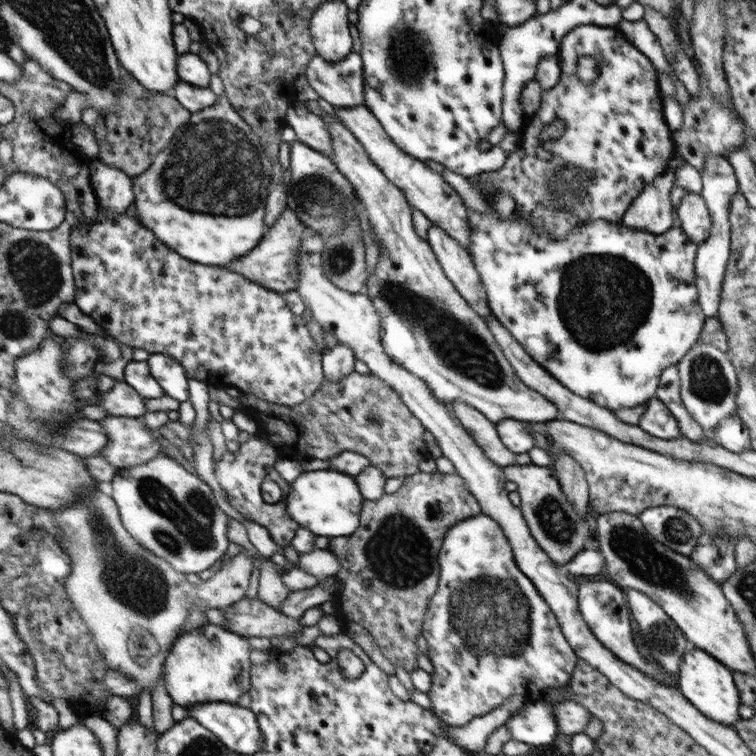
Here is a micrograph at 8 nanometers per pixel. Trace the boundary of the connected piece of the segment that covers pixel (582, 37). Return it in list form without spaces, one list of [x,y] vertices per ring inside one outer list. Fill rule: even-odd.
[[[589,24],[578,25],[565,34],[559,48],[558,58],[561,68],[558,84],[552,90],[543,91],[541,107],[537,112],[528,116],[524,114],[524,118],[527,118],[527,120],[520,129],[522,137],[519,141],[518,149],[508,153],[502,168],[498,168],[490,176],[495,180],[496,190],[508,193],[514,198],[515,211],[529,220],[529,223],[533,226],[533,231],[552,234],[552,238],[560,238],[562,240],[567,237],[566,234],[569,235],[571,233],[574,227],[590,223],[591,220],[604,219],[609,223],[620,222],[625,210],[628,210],[629,204],[632,204],[634,198],[667,167],[667,162],[675,152],[675,145],[672,138],[673,132],[669,129],[664,118],[657,70],[638,48],[626,40],[619,28],[612,30],[612,27],[599,27]],[[580,58],[594,58],[600,69],[599,77],[590,84],[584,84],[575,73]]]

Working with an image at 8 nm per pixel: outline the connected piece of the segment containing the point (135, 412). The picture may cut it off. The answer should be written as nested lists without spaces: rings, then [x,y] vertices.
[[[115,381],[114,387],[102,394],[95,406],[112,416],[137,418],[146,414],[146,399],[126,381]]]

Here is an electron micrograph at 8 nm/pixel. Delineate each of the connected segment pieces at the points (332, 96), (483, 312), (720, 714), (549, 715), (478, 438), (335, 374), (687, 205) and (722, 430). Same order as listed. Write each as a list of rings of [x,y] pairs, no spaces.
[[[350,53],[338,62],[327,62],[314,54],[305,70],[310,86],[319,98],[334,108],[364,105],[363,64],[360,54]]]
[[[435,223],[430,225],[427,232],[427,243],[434,252],[444,275],[454,284],[456,291],[460,294],[468,306],[474,309],[478,316],[487,323],[492,316],[486,290],[476,266],[469,252],[454,240],[442,227]]]
[[[692,646],[684,653],[678,674],[678,689],[706,718],[714,722],[730,727],[741,719],[738,708],[742,702],[732,670],[699,648]]]
[[[544,698],[524,705],[504,724],[512,740],[536,747],[555,743],[558,725],[553,710],[557,703]]]
[[[460,400],[452,403],[449,407],[466,432],[494,464],[502,467],[516,465],[514,460],[516,453],[508,450],[500,440],[495,423],[490,422],[480,411]]]
[[[331,343],[322,355],[321,363],[325,382],[338,382],[354,371],[357,358],[345,344]]]
[[[685,194],[677,206],[677,217],[680,219],[679,227],[697,245],[702,244],[711,235],[711,216],[701,194]]]
[[[730,415],[722,419],[709,435],[730,452],[744,452],[751,449],[749,430],[738,415]]]

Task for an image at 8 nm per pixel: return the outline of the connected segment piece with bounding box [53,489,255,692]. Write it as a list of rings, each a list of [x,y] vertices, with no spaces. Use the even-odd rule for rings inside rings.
[[[100,489],[72,503],[71,507],[56,509],[53,512],[55,522],[59,524],[59,530],[62,530],[66,539],[63,546],[71,555],[72,572],[64,583],[75,611],[87,621],[87,628],[94,633],[96,644],[99,645],[100,652],[107,657],[107,664],[112,670],[117,670],[139,682],[138,686],[144,692],[155,690],[158,686],[164,660],[176,634],[184,626],[193,604],[199,602],[208,609],[225,609],[242,600],[248,590],[254,566],[252,562],[255,559],[252,552],[237,547],[213,577],[197,585],[190,583],[184,573],[178,572],[169,561],[144,548],[127,532],[115,499],[102,493]]]

